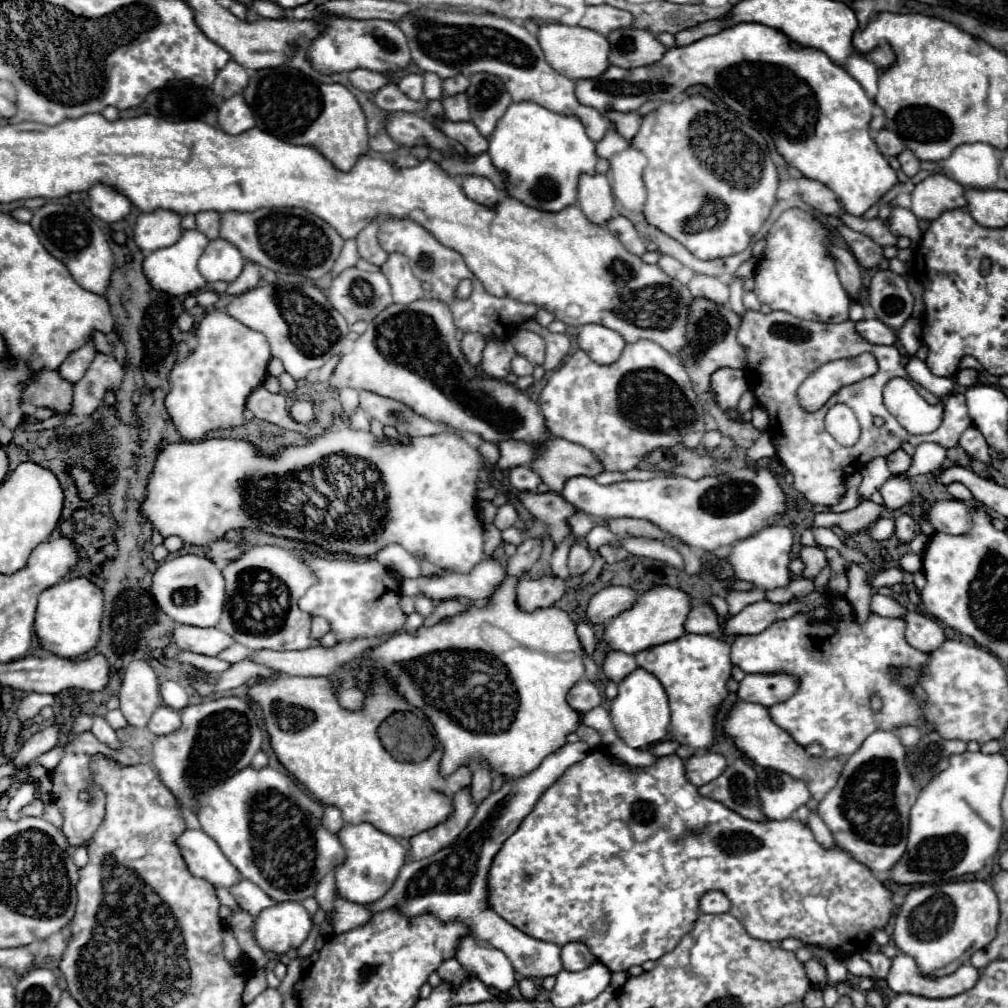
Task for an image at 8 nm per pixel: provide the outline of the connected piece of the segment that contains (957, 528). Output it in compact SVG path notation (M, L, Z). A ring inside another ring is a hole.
M936 501L926 511L934 531L944 531L952 535L962 535L970 527L970 513L962 501Z

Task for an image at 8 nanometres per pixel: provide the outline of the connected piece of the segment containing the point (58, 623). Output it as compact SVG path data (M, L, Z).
M86 577L62 579L54 587L46 589L38 599L36 611L36 635L40 645L58 657L82 657L100 641L100 623L104 613L102 589Z

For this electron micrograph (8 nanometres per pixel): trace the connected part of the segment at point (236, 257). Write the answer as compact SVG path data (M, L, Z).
M214 239L198 261L198 271L208 283L228 281L232 283L244 269L244 257L236 245L226 239Z

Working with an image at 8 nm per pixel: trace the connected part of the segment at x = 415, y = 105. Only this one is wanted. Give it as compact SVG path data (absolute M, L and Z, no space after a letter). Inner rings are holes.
M388 83L382 89L378 89L374 103L384 111L406 111L406 113L420 113L428 105L428 101L410 101L394 83Z

